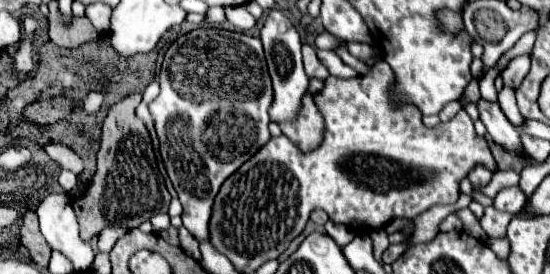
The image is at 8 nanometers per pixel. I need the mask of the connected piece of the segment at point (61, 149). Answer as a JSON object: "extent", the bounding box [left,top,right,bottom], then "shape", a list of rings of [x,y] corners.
{"extent":[45,143,71,169],"shape":[[[47,143],[45,147],[45,153],[61,165],[61,169],[71,169],[71,149],[61,145],[61,143]]]}

